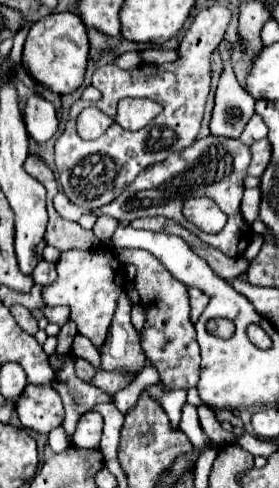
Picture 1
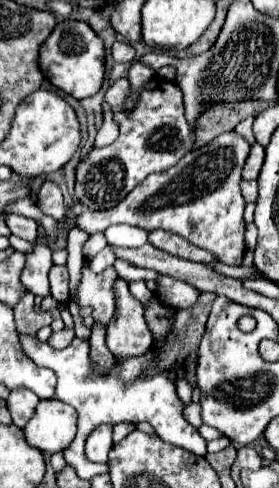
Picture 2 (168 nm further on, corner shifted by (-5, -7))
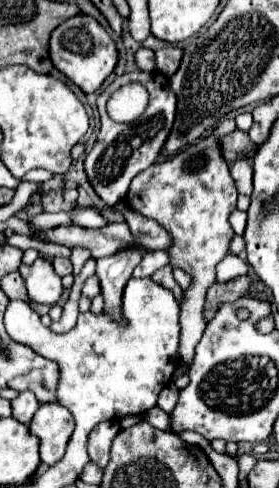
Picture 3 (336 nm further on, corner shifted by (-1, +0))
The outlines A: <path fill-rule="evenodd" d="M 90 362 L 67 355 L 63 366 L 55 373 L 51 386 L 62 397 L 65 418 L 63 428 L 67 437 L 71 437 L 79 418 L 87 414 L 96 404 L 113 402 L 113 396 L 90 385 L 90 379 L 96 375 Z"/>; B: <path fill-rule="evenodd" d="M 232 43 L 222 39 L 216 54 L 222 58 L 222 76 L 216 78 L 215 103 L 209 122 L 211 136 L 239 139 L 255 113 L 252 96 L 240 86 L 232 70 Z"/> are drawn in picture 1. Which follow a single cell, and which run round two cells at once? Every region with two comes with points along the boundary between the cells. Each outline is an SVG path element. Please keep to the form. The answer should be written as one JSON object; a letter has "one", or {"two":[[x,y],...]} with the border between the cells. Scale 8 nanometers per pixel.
{"A":{"two":[[75,358],[73,361],[75,374],[88,383]]},"B":"one"}

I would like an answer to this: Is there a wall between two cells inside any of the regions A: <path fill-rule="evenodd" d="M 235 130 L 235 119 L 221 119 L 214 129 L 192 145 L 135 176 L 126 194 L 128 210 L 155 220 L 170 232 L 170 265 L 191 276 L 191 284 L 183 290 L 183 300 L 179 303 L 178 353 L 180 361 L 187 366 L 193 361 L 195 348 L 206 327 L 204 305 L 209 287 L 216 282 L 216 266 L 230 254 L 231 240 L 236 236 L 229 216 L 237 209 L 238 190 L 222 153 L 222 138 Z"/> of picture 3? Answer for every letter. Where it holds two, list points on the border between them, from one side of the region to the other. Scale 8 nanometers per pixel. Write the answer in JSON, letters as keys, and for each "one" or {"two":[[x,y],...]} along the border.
{"A":"one"}

